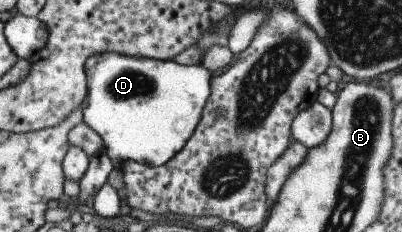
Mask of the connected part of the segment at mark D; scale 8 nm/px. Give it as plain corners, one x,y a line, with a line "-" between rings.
92,54
85,61
87,92
80,105
81,120
101,136
114,168
128,161
159,167
185,146
197,128
211,94
212,77
201,64
184,66
127,54

